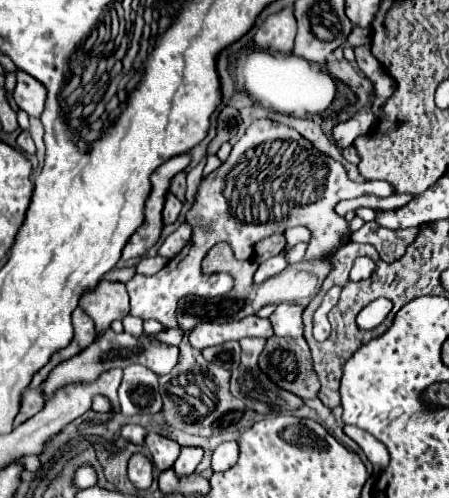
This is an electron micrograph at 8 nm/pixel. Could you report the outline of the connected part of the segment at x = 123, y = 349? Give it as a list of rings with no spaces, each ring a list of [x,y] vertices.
[[[105,330],[103,334],[99,334],[95,338],[95,342],[91,346],[87,346],[83,352],[71,356],[71,360],[63,360],[61,364],[57,364],[47,380],[43,382],[43,394],[45,398],[51,398],[55,394],[55,388],[61,388],[63,384],[79,384],[79,382],[95,382],[101,372],[109,370],[109,368],[125,368],[129,364],[143,364],[147,366],[149,370],[153,370],[157,376],[163,376],[167,372],[171,372],[171,368],[177,364],[179,360],[179,348],[177,346],[167,346],[167,344],[161,344],[149,336],[141,336],[141,338],[135,338],[135,336],[129,336],[129,334],[115,334],[113,330]]]

